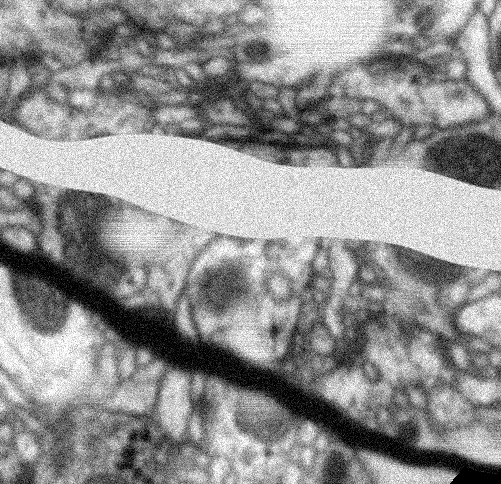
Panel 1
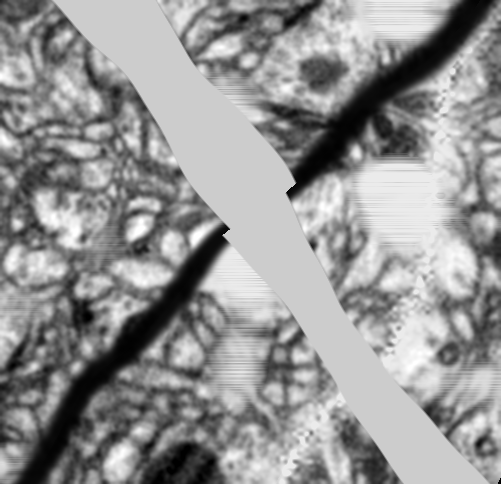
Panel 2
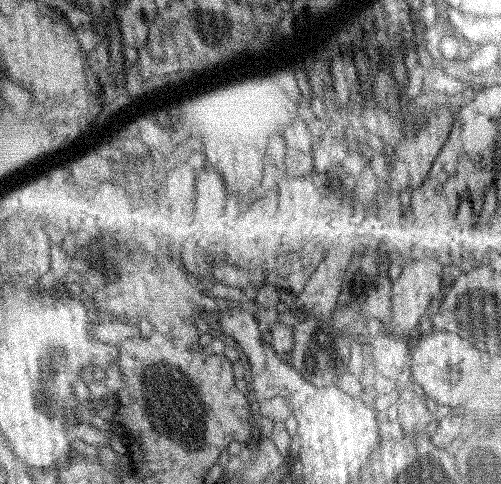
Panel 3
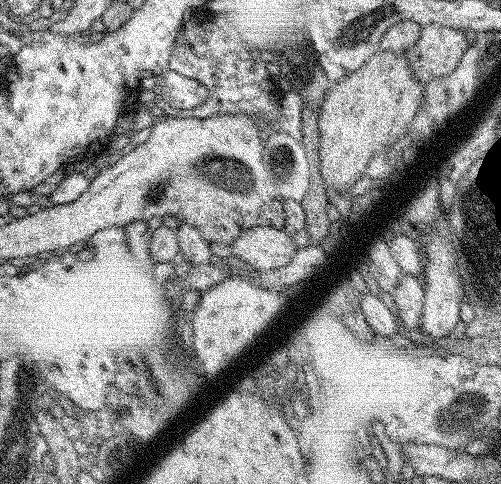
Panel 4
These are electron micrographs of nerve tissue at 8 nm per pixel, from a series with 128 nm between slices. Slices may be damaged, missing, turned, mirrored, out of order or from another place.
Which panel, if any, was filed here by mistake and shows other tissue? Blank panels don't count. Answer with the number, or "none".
4

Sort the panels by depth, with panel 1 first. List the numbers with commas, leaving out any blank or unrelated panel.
1, 3, 2

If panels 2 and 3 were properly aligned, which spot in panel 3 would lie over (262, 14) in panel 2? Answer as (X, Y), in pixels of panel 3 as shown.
(99, 434)

